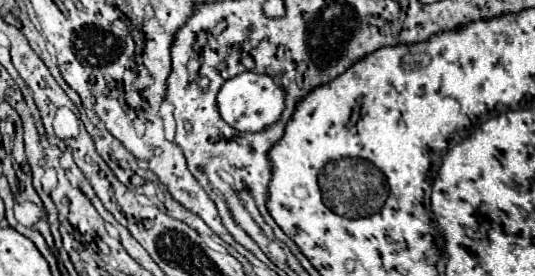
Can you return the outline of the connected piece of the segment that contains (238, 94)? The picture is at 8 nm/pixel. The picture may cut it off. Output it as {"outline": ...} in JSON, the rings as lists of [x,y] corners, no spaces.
{"outline":[[[240,74],[222,84],[216,96],[218,112],[226,124],[242,132],[258,132],[276,122],[284,110],[284,90],[270,76]]]}

